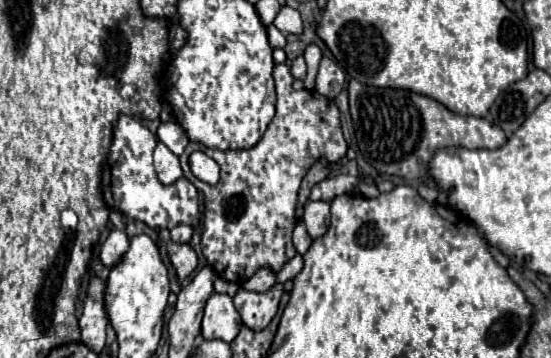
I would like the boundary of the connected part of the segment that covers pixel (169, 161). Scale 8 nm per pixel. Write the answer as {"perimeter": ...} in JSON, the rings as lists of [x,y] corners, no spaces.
{"perimeter":[[[161,141],[155,147],[155,169],[157,169],[157,177],[163,185],[171,185],[179,177],[183,177],[179,157],[175,153],[171,153]]]}

